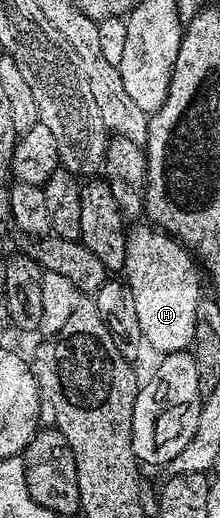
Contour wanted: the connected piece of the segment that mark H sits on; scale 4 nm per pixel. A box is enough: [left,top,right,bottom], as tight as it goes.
[123,226,203,355]

